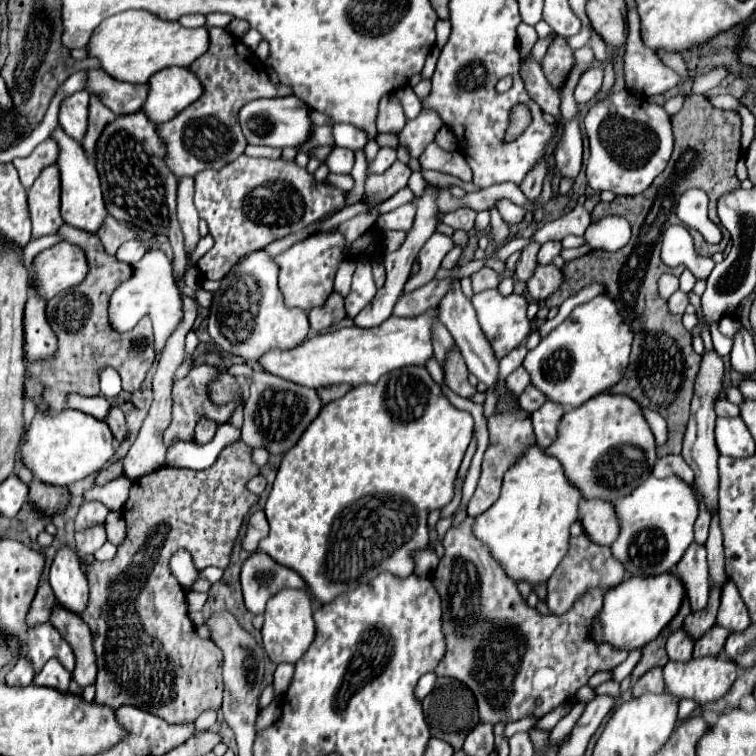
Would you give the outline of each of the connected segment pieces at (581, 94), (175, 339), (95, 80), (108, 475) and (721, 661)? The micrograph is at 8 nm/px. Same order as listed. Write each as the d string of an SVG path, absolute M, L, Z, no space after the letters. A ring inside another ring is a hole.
M591 67L581 75L575 87L575 99L593 99L603 83L603 67Z
M183 295L183 319L177 325L177 329L173 331L173 335L169 337L169 341L167 341L161 357L159 357L159 363L157 363L157 373L155 373L155 379L153 379L153 405L151 405L145 421L141 425L141 431L139 431L135 443L131 445L127 457L123 459L123 467L125 467L125 471L129 471L131 479L139 479L147 471L155 471L157 467L165 465L165 451L167 451L167 447L163 445L163 431L171 423L171 407L173 407L171 387L173 387L173 381L175 381L175 371L179 369L179 365L185 359L185 335L193 329L195 317L197 317L197 303L195 303L195 299Z
M103 69L87 71L87 91L97 95L105 107L109 107L115 115L127 115L141 111L147 99L147 85L131 85L121 83L103 73Z
M113 461L109 467L101 469L99 475L97 475L97 485L105 485L107 481L119 477L119 461Z
M719 653L719 655L697 657L697 659L685 661L685 663L669 661L663 667L663 677L665 677L665 685L667 685L669 693L677 695L679 699L695 699L699 705L703 705L703 703L723 697L729 691L729 687L733 685L737 671L739 671L737 665L733 665L733 661L729 661L729 657Z

